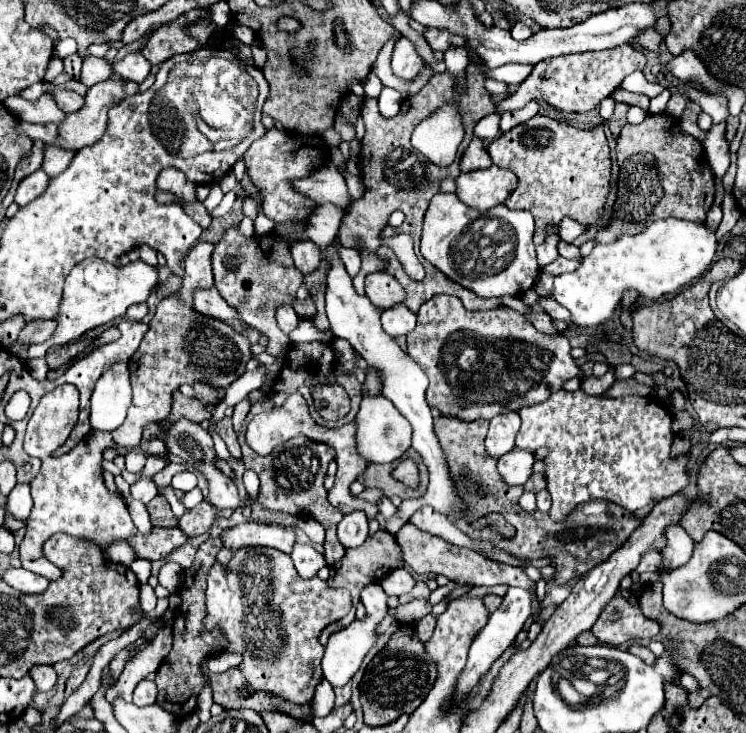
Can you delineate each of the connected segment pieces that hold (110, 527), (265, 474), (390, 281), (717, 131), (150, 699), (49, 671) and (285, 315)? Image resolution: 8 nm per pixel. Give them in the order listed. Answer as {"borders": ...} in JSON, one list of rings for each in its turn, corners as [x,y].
{"borders":[[[[90,431],[84,441],[80,441],[72,451],[60,457],[46,457],[42,461],[40,473],[30,483],[32,485],[32,501],[34,507],[26,521],[26,537],[20,543],[20,561],[22,567],[46,577],[48,581],[56,581],[62,571],[50,563],[42,555],[42,543],[54,533],[68,533],[78,539],[94,541],[102,551],[116,543],[126,541],[136,533],[136,527],[130,519],[126,503],[120,493],[108,493],[102,479],[102,453],[106,447],[114,447],[112,433]]],[[[238,437],[238,443],[242,447],[242,461],[244,461],[246,469],[256,471],[260,477],[262,487],[260,487],[258,503],[266,509],[286,511],[290,515],[314,517],[326,529],[326,543],[324,543],[326,563],[334,565],[336,561],[340,561],[344,555],[344,547],[336,537],[336,527],[342,519],[342,513],[326,501],[326,489],[324,489],[324,477],[326,477],[328,463],[334,459],[334,449],[326,443],[316,443],[306,437],[296,437],[288,443],[284,443],[282,447],[274,449],[268,457],[262,457],[246,445],[244,437]]],[[[386,271],[366,275],[366,297],[380,309],[394,307],[404,301],[406,291],[402,285]]],[[[726,121],[712,125],[702,145],[704,145],[704,153],[706,153],[708,165],[712,167],[714,175],[722,177],[730,165],[730,151],[728,151],[728,141],[726,141]]],[[[140,681],[134,689],[134,703],[140,707],[152,705],[156,703],[156,695],[158,695],[158,689],[154,681]]],[[[34,665],[34,669],[30,669],[30,677],[38,691],[48,691],[56,683],[56,673],[50,665]]],[[[280,305],[276,309],[276,321],[278,321],[278,327],[284,331],[284,333],[290,333],[296,325],[298,325],[298,315],[294,313],[294,309],[290,305]]]]}

